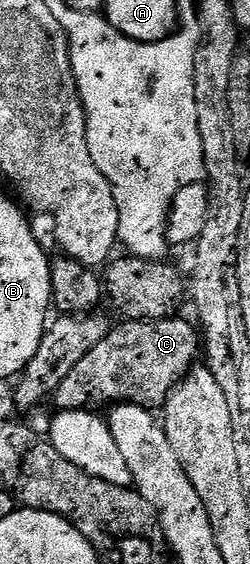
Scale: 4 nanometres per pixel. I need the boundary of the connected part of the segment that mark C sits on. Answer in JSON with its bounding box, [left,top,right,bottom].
[51,318,203,411]

